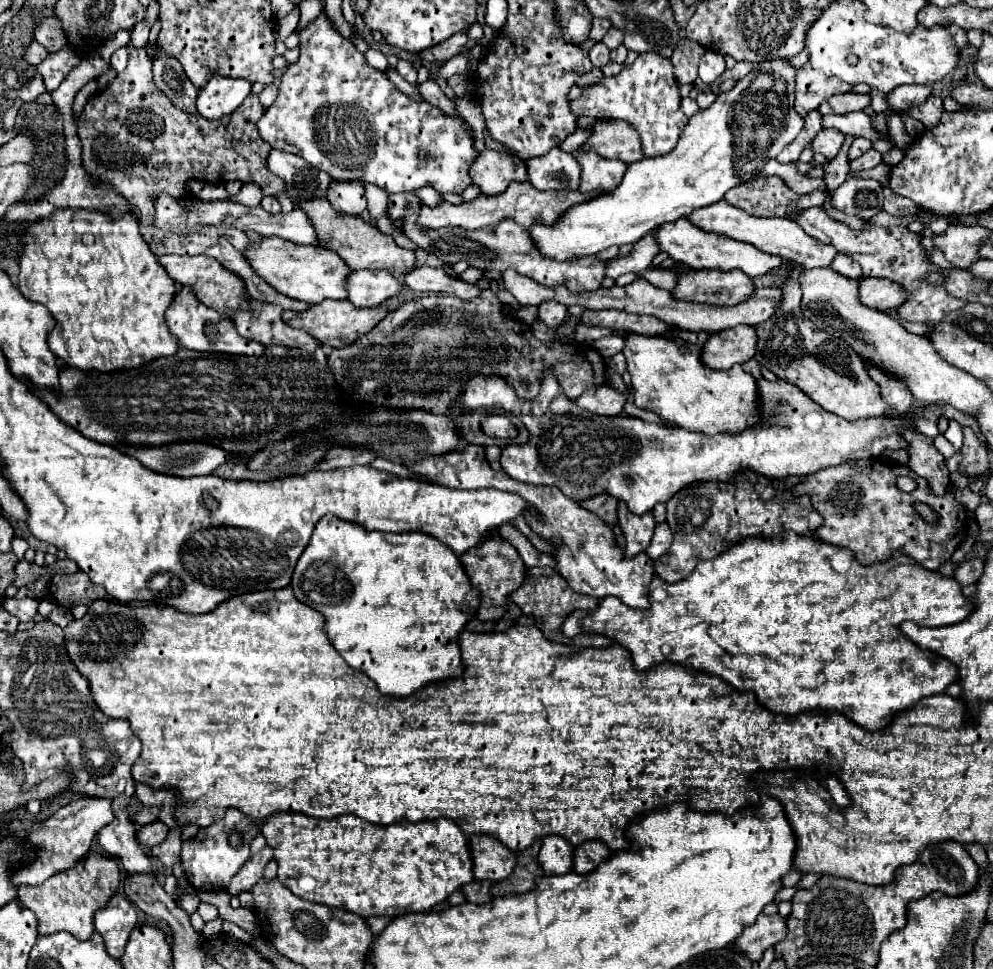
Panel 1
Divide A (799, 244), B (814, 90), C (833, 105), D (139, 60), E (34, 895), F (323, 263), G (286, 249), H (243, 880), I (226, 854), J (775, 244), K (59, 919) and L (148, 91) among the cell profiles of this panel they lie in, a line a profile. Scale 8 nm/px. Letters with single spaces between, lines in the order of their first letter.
A J
B
C
D L
E K
F G
H
I

